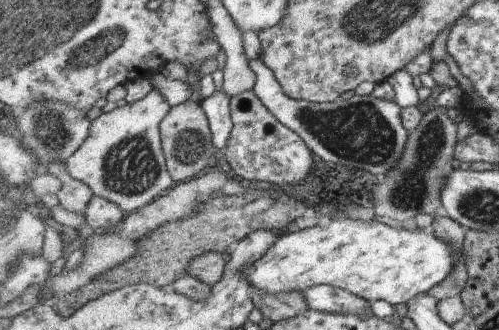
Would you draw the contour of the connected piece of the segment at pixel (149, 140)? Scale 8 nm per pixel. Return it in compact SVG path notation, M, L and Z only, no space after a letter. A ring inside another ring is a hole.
M156 87L145 99L125 107L116 108L111 113L104 113L94 120L90 139L80 150L68 159L67 167L71 176L88 184L95 195L116 201L127 215L138 212L176 187L176 182L169 169L161 133L162 121L170 116L172 105Z

